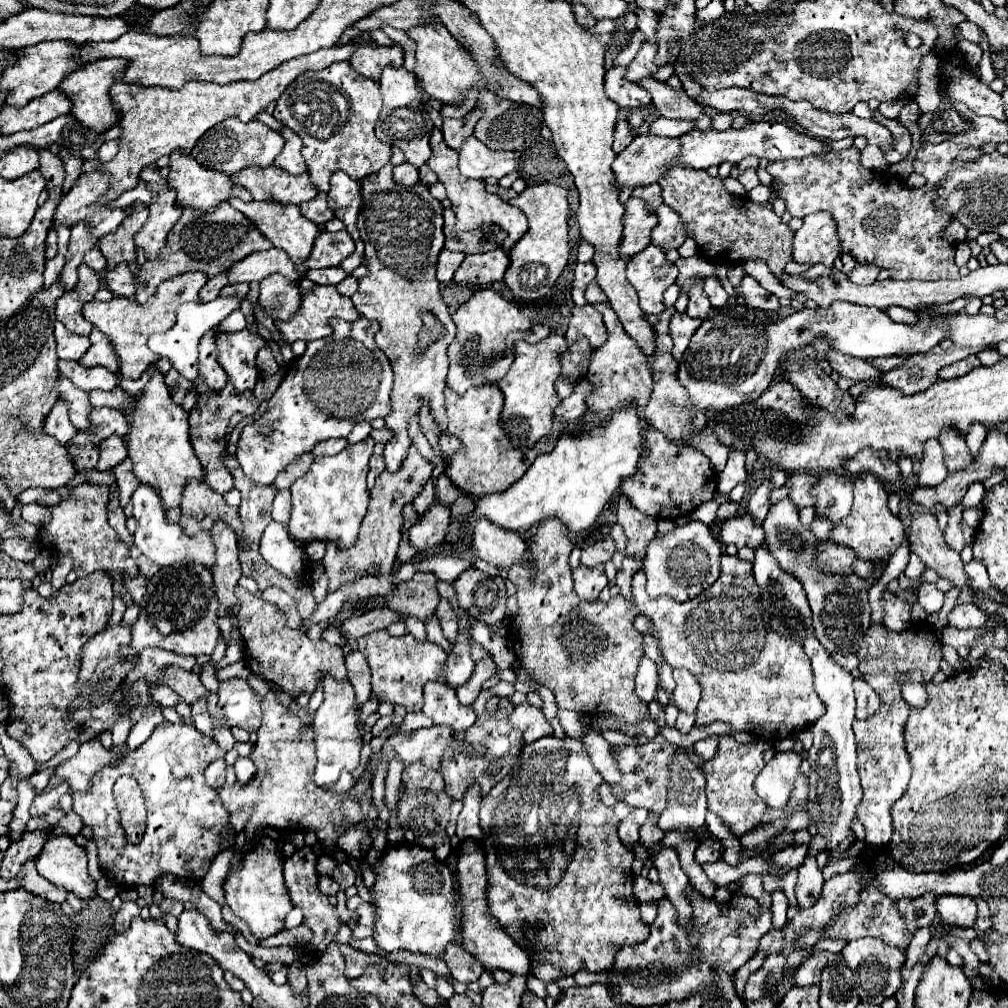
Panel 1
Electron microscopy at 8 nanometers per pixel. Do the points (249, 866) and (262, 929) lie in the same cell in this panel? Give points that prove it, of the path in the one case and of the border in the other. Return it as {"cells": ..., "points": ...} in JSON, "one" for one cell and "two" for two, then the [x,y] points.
{"cells":"one","points":[[255,898]]}

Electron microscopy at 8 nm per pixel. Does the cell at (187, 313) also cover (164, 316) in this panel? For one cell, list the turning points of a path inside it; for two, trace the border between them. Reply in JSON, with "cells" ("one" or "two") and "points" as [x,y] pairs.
{"cells":"two","points":[[153,354],[147,345],[148,338],[152,334],[162,333],[172,328],[177,322],[177,309],[182,304],[199,301]]}

